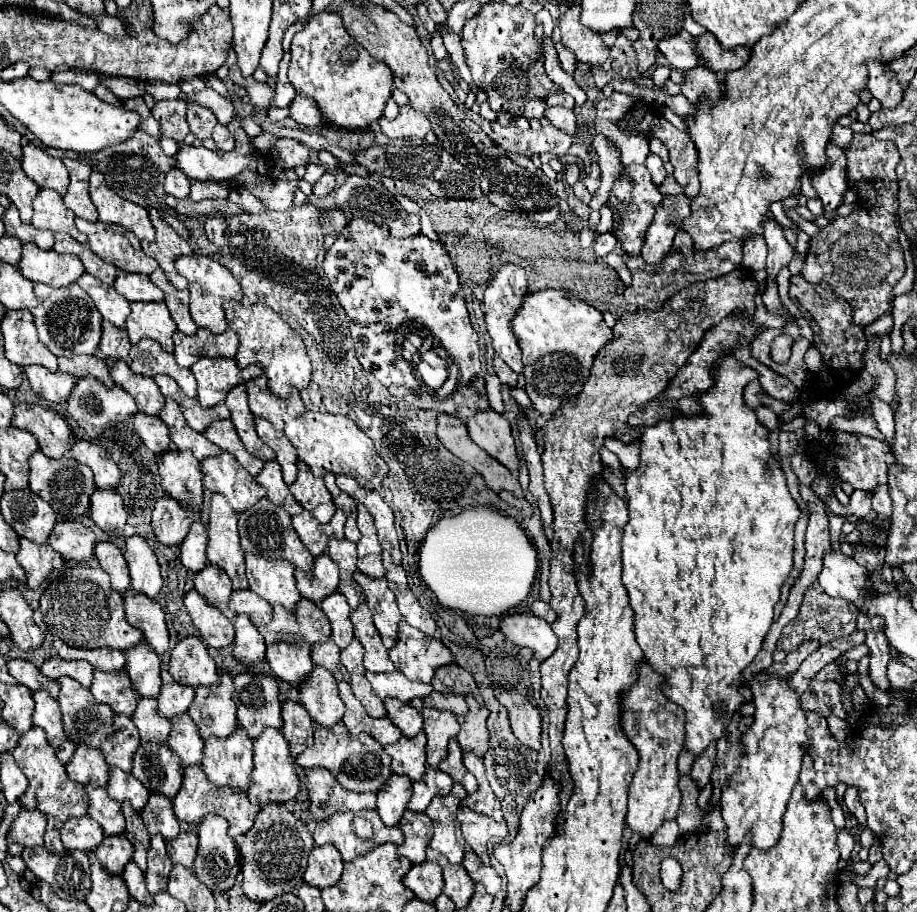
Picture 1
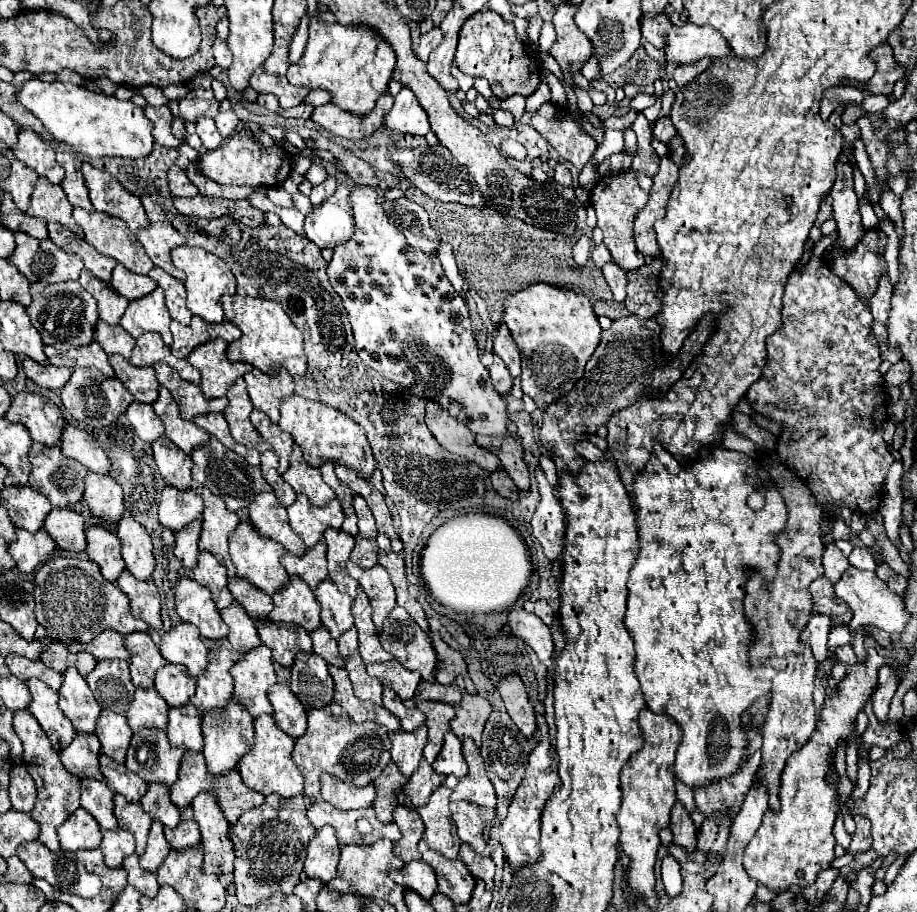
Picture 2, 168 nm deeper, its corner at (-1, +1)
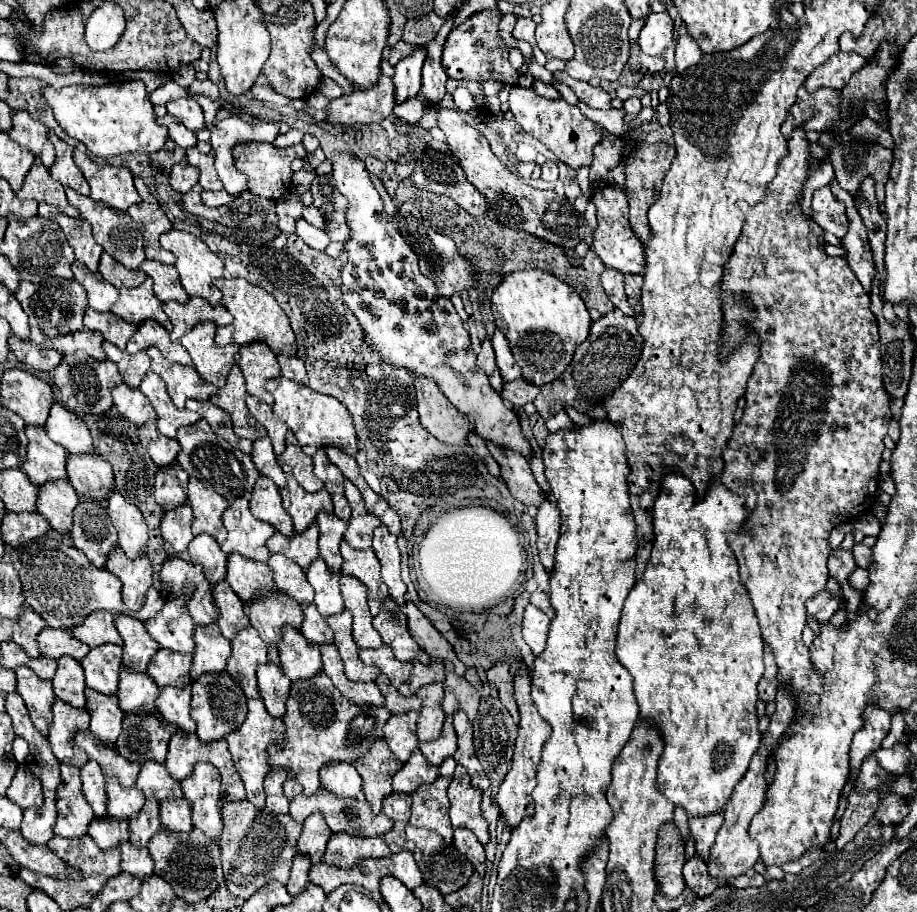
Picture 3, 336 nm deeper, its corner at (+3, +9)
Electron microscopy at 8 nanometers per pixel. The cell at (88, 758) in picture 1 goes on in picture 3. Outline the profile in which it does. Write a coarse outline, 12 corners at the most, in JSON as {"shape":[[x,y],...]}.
{"shape":[[53,702],[47,740],[59,762],[75,762],[73,734],[89,728],[85,708]]}

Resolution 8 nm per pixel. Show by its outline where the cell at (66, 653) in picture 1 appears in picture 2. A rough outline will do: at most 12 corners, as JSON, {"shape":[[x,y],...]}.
{"shape":[[105,630],[71,652],[89,652],[95,660],[129,660],[123,636]]}

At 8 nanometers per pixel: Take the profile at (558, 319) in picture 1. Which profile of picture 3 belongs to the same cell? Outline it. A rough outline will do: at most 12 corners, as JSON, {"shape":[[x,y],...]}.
{"shape":[[543,270],[505,274],[495,326],[523,378],[559,378],[587,338],[581,296]]}

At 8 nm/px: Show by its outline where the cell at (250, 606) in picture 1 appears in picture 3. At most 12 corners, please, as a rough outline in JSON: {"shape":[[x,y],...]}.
{"shape":[[237,552],[227,578],[245,602],[273,590],[273,570]]}

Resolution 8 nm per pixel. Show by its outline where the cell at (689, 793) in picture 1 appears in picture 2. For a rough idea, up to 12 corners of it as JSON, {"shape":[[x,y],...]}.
{"shape":[[677,802],[671,810],[669,828],[673,842],[691,854],[697,842],[687,808]]}

